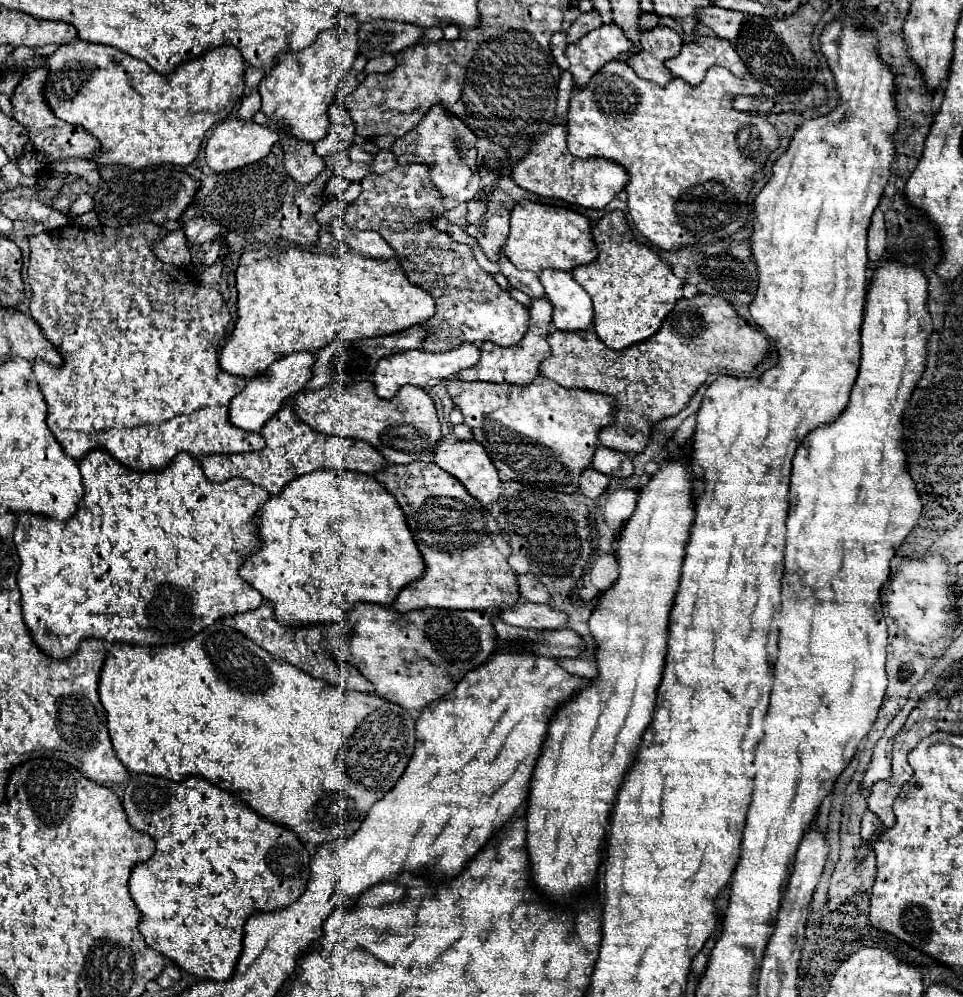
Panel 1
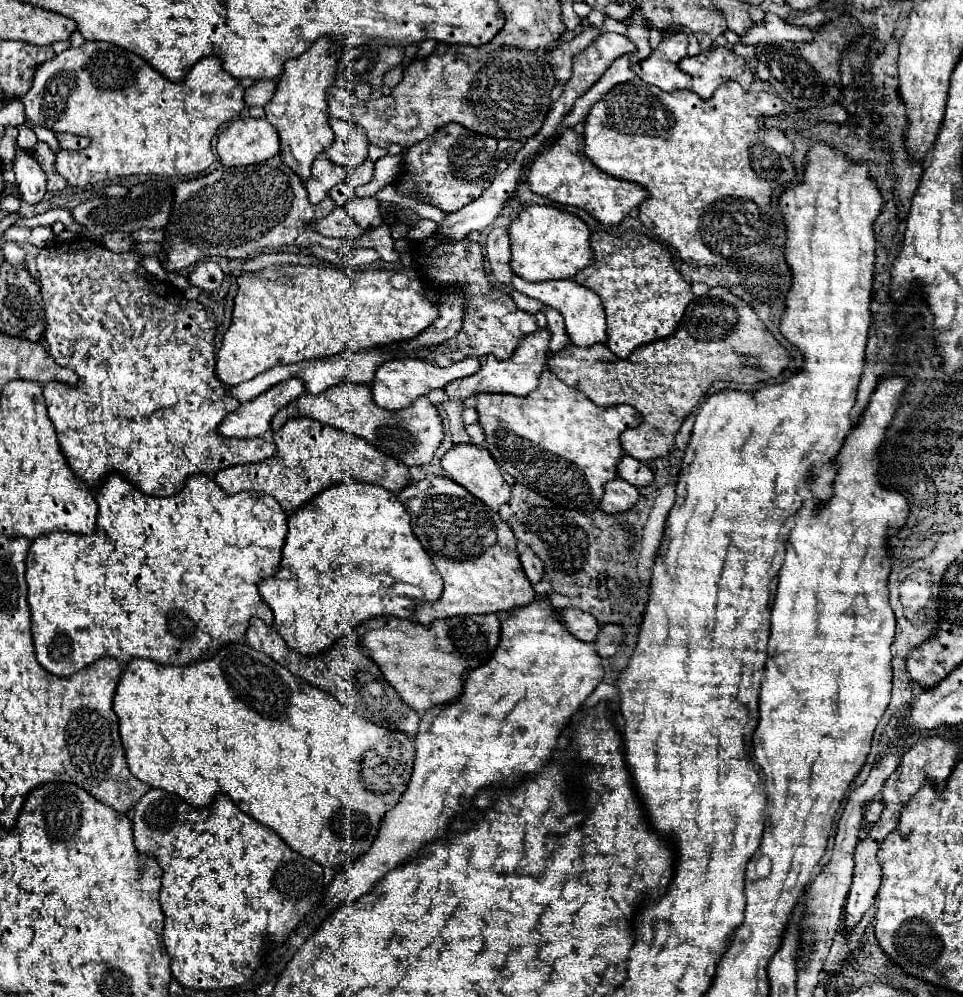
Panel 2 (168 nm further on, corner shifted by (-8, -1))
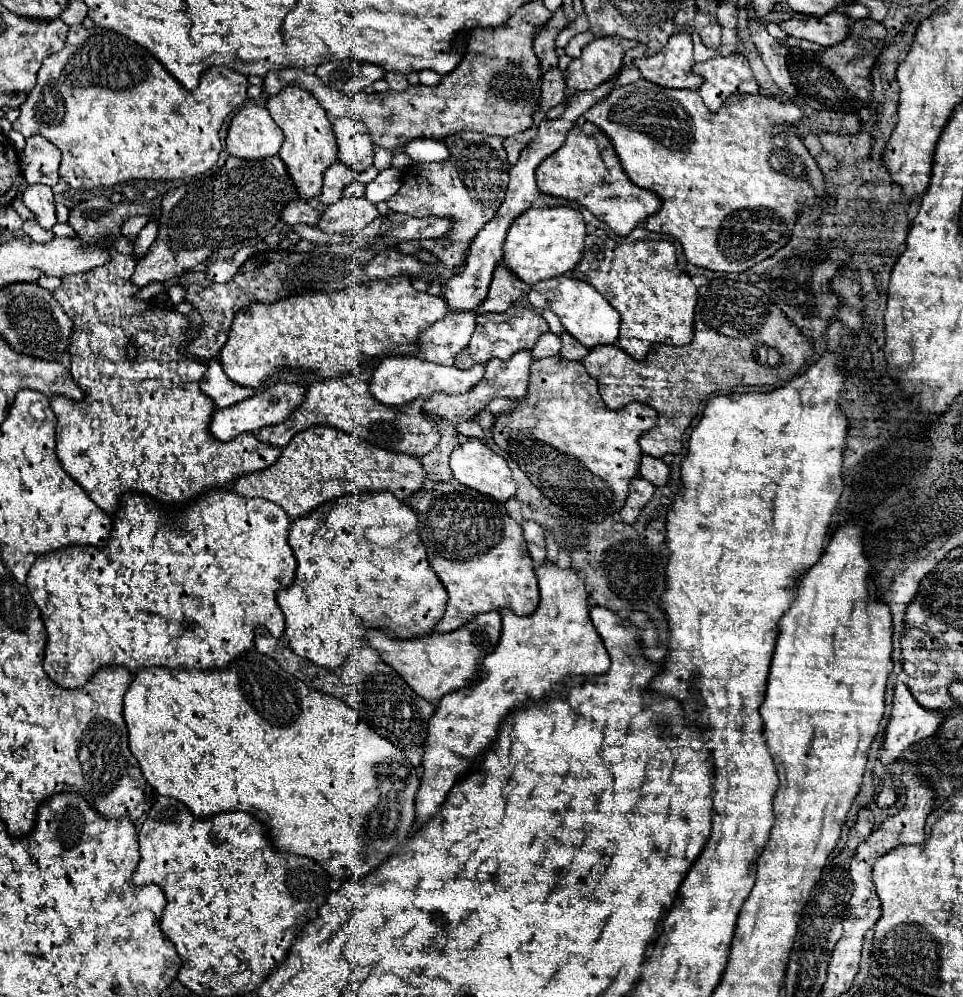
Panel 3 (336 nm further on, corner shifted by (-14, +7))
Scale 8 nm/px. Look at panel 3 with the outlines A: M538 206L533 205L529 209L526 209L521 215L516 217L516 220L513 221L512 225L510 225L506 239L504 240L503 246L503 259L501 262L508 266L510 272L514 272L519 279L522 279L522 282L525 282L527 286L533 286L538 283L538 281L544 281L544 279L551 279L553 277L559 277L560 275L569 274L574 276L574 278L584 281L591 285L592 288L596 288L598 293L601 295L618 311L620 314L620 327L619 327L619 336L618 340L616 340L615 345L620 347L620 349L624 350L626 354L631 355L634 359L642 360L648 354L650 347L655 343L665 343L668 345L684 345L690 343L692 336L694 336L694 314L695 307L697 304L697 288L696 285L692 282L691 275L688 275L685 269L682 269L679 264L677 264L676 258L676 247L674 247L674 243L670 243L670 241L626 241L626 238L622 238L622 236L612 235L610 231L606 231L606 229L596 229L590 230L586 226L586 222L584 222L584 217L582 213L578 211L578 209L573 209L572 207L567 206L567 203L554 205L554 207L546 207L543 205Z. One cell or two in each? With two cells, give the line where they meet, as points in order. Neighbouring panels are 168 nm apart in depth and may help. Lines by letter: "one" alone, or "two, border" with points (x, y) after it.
A: two, border (588, 230), (584, 238), (582, 257), (572, 268), (570, 274)

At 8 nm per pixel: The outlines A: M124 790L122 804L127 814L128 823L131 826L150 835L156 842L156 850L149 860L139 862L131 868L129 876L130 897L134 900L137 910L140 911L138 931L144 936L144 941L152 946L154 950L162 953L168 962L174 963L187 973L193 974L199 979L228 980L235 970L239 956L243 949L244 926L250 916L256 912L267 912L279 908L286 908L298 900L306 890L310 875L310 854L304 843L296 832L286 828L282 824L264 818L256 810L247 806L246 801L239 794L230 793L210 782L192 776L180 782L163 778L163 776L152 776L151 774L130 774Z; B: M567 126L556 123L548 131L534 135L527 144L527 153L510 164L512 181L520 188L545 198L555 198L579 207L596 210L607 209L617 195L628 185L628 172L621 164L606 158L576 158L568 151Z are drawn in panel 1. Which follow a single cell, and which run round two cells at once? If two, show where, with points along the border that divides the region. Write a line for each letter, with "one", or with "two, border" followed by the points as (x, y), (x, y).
A: one
B: one

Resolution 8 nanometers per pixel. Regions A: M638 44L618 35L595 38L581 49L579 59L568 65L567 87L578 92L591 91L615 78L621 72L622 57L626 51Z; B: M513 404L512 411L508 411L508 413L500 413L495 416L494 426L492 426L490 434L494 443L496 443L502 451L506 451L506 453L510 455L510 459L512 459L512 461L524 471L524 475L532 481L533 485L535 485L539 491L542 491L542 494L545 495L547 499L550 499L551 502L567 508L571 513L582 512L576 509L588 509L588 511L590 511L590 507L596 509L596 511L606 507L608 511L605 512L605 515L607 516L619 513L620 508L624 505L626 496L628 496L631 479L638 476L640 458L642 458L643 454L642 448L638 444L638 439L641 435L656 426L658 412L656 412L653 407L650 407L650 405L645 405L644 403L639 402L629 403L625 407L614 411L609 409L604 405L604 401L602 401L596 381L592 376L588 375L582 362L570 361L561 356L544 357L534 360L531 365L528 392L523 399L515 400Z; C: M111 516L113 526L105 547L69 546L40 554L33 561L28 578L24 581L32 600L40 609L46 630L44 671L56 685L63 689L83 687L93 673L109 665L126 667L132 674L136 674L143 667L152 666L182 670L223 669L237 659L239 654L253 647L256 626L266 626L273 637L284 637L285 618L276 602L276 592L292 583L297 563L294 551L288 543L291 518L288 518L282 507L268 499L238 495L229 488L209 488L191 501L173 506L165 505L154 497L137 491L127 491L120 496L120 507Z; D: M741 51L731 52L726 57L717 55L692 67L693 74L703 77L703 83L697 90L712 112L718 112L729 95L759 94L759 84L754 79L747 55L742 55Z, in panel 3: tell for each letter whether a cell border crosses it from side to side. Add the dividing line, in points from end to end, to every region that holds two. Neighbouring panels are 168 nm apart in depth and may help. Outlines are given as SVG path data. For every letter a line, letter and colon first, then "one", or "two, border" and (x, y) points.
A: one
B: one
C: one
D: one

